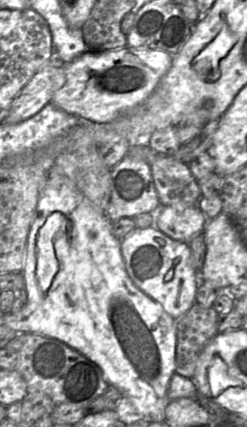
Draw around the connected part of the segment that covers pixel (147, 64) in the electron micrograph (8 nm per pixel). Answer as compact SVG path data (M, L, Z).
M124 47L109 51L88 51L64 65L65 83L55 91L51 103L87 121L106 124L139 109L152 95L173 64L173 56L161 50Z

